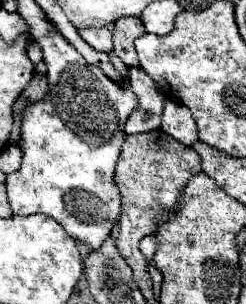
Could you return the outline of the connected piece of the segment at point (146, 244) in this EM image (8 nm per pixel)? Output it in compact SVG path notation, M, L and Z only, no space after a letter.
M148 235L148 237L144 237L142 241L140 241L140 249L142 249L142 253L144 253L144 257L148 259L148 261L152 261L152 257L154 257L154 249L156 249L156 239L154 239L154 235Z

